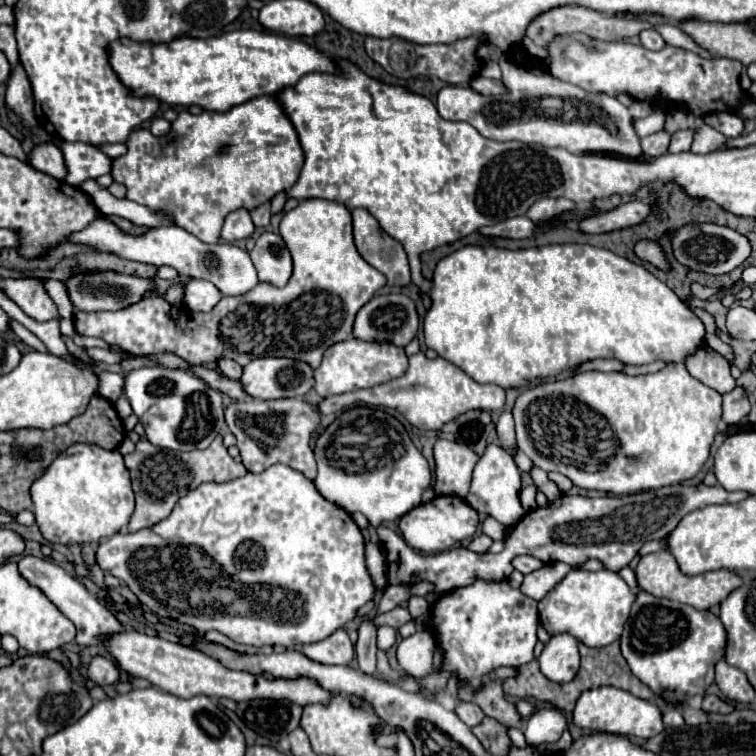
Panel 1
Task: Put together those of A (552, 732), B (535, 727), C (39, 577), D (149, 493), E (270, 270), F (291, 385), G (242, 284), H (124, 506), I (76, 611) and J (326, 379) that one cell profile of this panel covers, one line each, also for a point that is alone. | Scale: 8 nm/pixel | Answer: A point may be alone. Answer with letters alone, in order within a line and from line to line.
A B
C I
D
E
F
G
H
J

